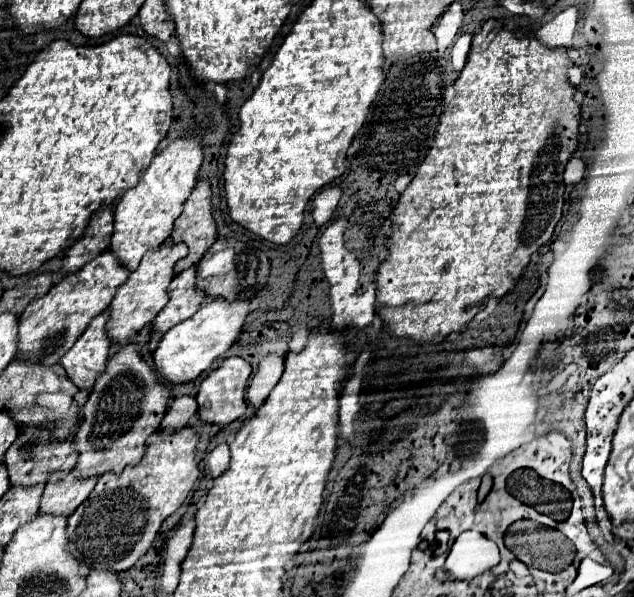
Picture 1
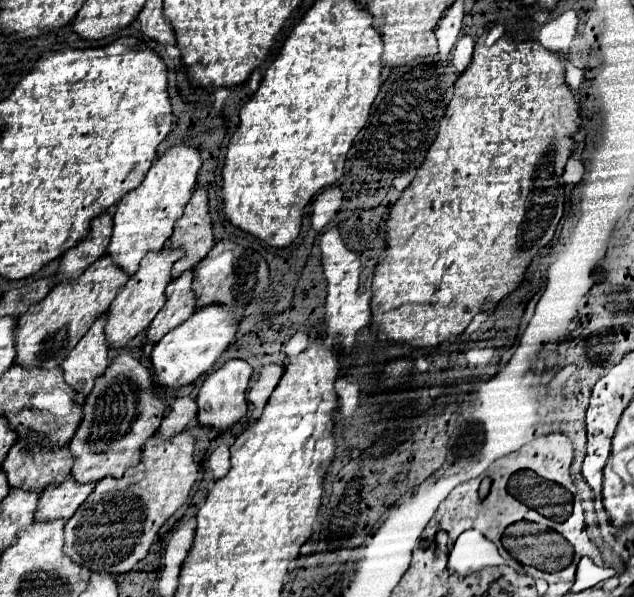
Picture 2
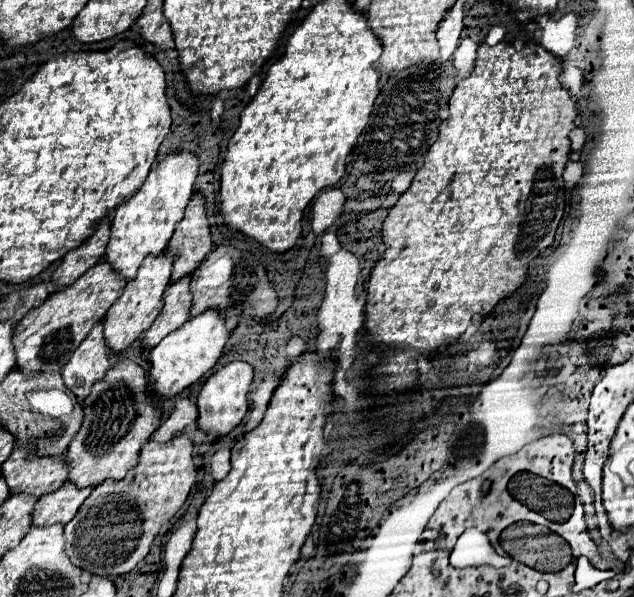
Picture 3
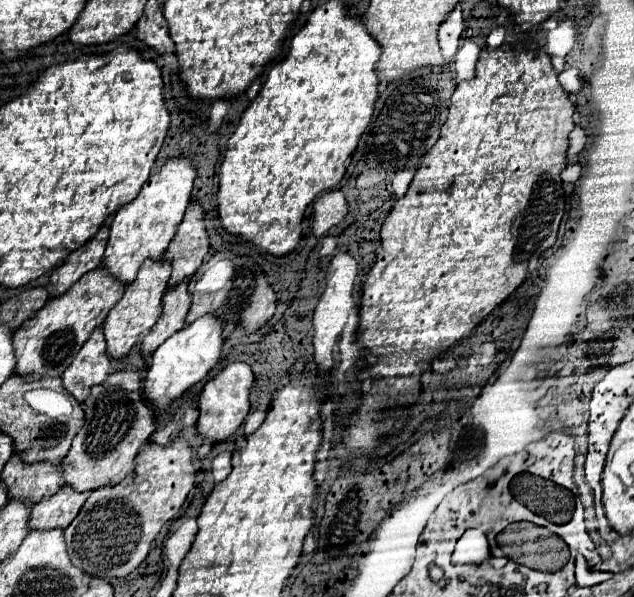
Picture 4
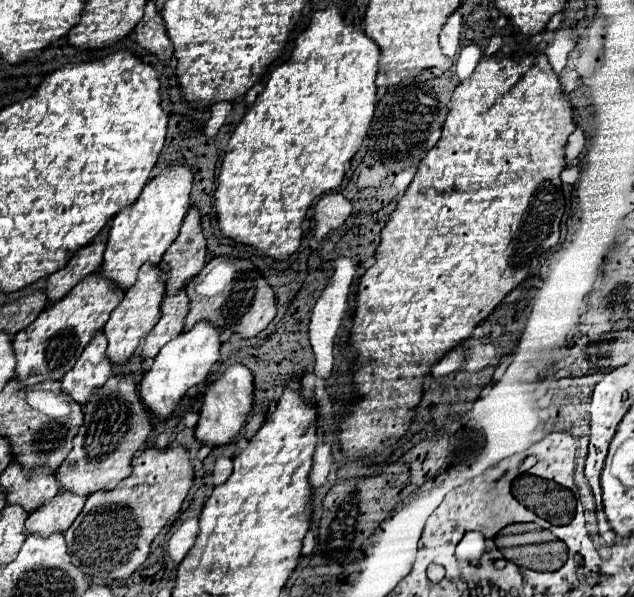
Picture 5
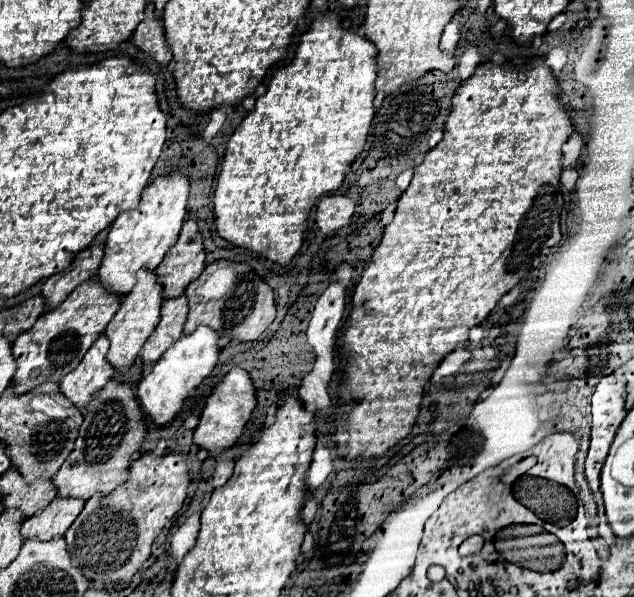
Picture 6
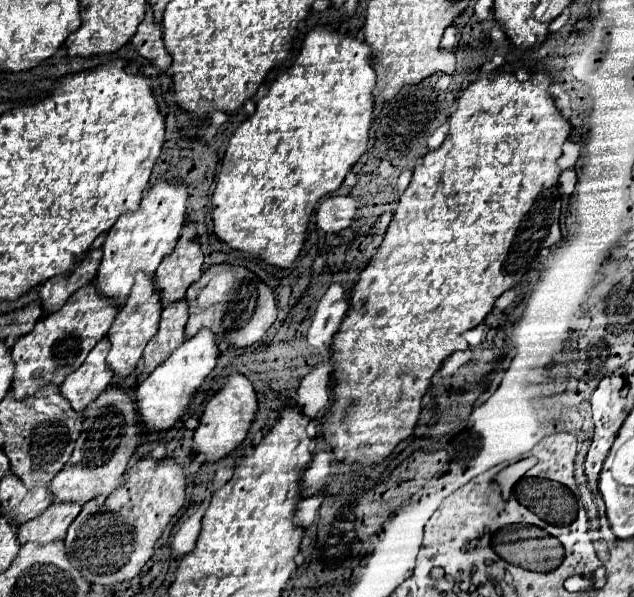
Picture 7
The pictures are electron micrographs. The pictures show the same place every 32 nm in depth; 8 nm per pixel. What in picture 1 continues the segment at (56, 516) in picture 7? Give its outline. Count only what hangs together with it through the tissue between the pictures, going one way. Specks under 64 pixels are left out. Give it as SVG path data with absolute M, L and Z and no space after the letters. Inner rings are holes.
M70 470L64 478L60 478L54 472L44 488L40 512L70 516L82 504L82 500L88 498L88 494L96 486L96 482L98 482L98 476L80 478L80 476L76 476L76 470Z

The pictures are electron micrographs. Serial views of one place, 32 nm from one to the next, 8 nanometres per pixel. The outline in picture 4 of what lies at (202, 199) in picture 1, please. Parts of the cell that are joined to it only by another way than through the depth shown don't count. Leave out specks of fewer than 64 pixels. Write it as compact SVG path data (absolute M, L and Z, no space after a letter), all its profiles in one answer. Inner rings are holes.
M192 200L186 208L184 220L178 224L176 236L172 238L164 258L172 262L172 276L168 286L190 278L210 252L210 238L204 224L204 210L198 200Z

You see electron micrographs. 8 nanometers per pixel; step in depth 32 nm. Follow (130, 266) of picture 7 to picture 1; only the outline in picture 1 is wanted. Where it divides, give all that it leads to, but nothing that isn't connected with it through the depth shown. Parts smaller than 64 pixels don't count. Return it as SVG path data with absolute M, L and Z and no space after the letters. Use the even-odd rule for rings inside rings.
M188 134L172 140L162 152L152 158L150 166L140 174L140 182L134 188L126 190L116 202L110 250L116 252L120 262L126 264L130 270L138 268L144 252L158 248L172 234L172 224L180 216L182 204L190 196L198 180L202 158L204 146L200 136Z

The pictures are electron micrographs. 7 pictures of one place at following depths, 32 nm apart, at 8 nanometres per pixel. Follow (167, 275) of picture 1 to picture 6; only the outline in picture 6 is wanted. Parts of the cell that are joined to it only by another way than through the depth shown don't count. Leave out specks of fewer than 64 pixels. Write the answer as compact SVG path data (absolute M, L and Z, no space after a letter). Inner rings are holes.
M140 268L136 274L136 284L134 288L124 296L118 312L112 316L112 320L106 326L106 338L110 340L110 350L108 350L108 362L118 368L126 370L138 356L144 340L152 334L156 324L160 322L160 306L162 306L162 284L158 282L158 274L148 268Z

